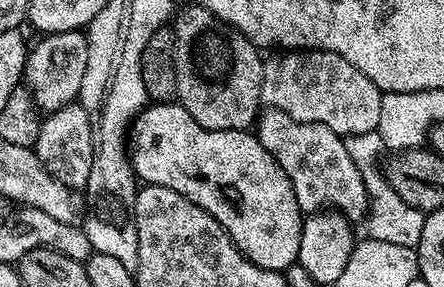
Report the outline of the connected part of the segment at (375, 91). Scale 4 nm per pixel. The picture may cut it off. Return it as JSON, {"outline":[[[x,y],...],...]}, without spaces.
{"outline":[[[295,51],[274,53],[262,65],[260,93],[267,108],[288,113],[301,123],[328,125],[340,136],[349,136],[378,130],[380,101],[384,92],[352,61],[344,61],[331,51]]]}

